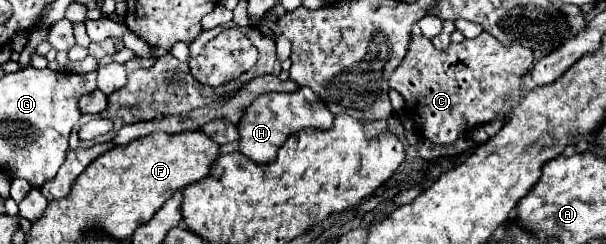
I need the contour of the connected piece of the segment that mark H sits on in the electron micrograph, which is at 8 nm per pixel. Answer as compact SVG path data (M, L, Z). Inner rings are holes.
M299 88L293 94L287 94L287 92L269 92L269 94L259 96L253 104L249 104L245 108L243 120L239 122L239 136L241 136L241 148L239 150L241 150L241 154L245 154L247 158L251 158L253 162L267 164L267 162L273 162L275 160L277 150L283 146L283 142L291 134L297 134L299 130L307 130L307 128L323 128L323 130L327 128L329 130L333 126L333 120L335 120L335 116L321 102L321 98L315 92L311 92L309 88Z

